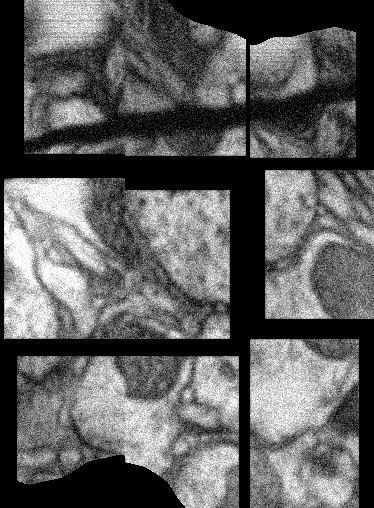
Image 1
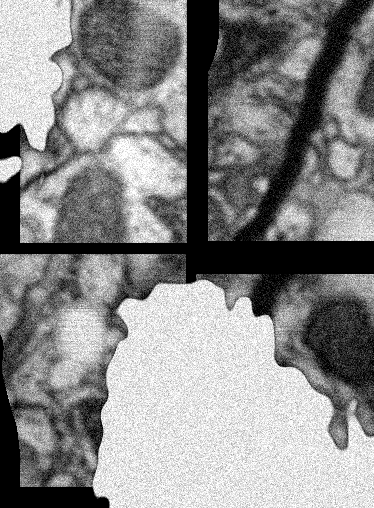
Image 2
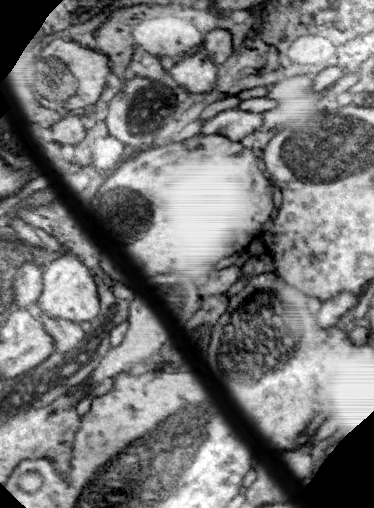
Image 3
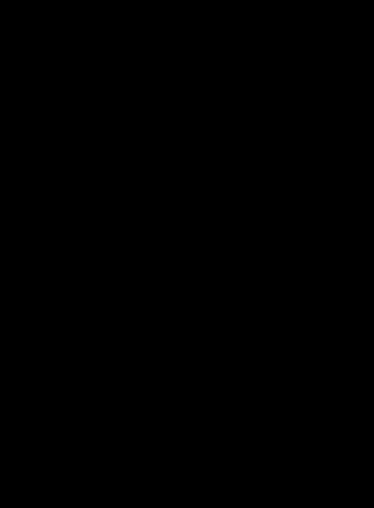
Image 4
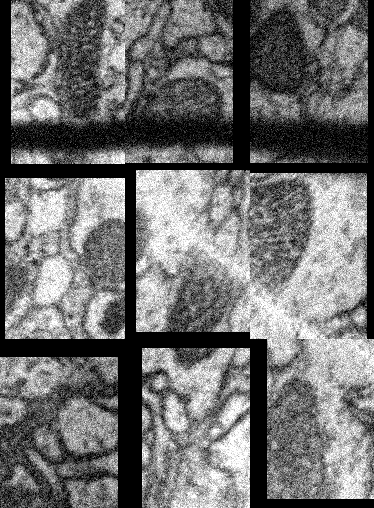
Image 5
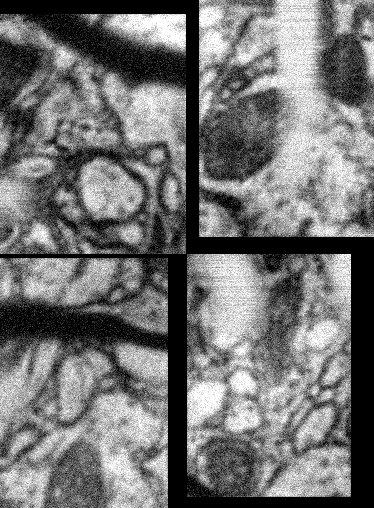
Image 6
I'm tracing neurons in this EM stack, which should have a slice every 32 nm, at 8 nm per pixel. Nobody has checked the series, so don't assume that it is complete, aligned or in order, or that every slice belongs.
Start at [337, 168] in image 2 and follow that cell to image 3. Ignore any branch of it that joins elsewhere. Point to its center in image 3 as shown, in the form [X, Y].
[118, 333]

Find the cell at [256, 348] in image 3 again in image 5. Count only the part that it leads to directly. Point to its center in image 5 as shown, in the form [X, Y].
[320, 222]

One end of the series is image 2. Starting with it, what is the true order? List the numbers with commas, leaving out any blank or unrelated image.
2, 5, 6, 1, 3

